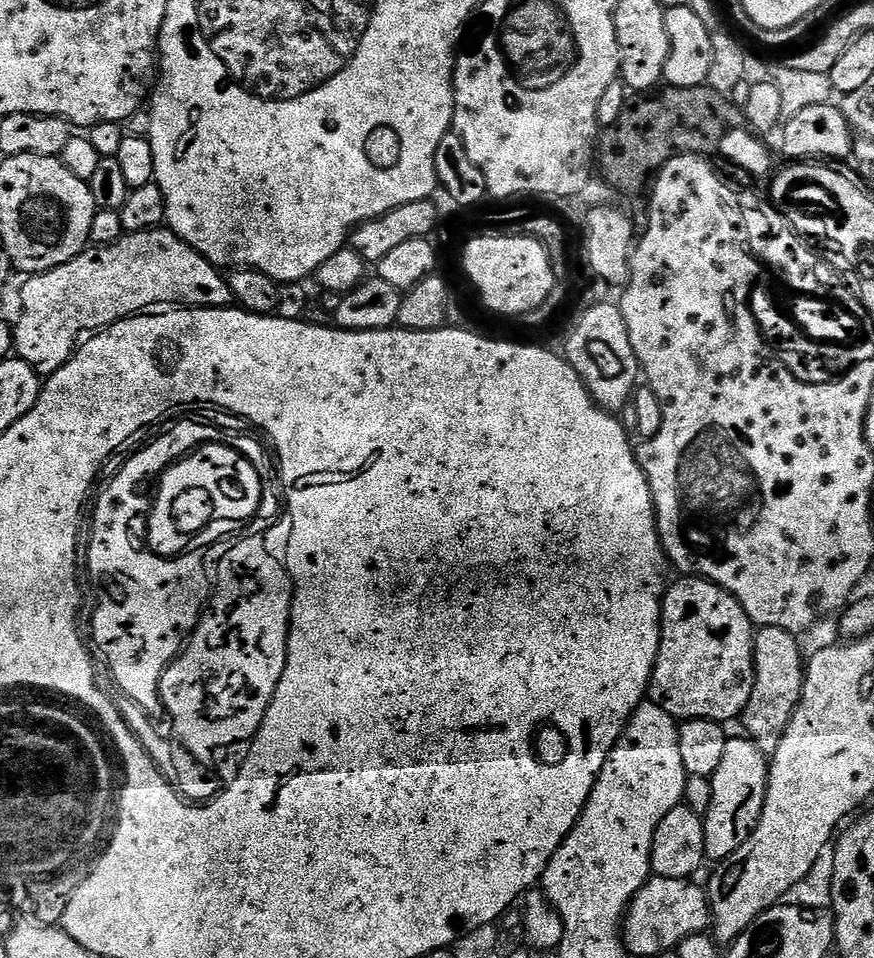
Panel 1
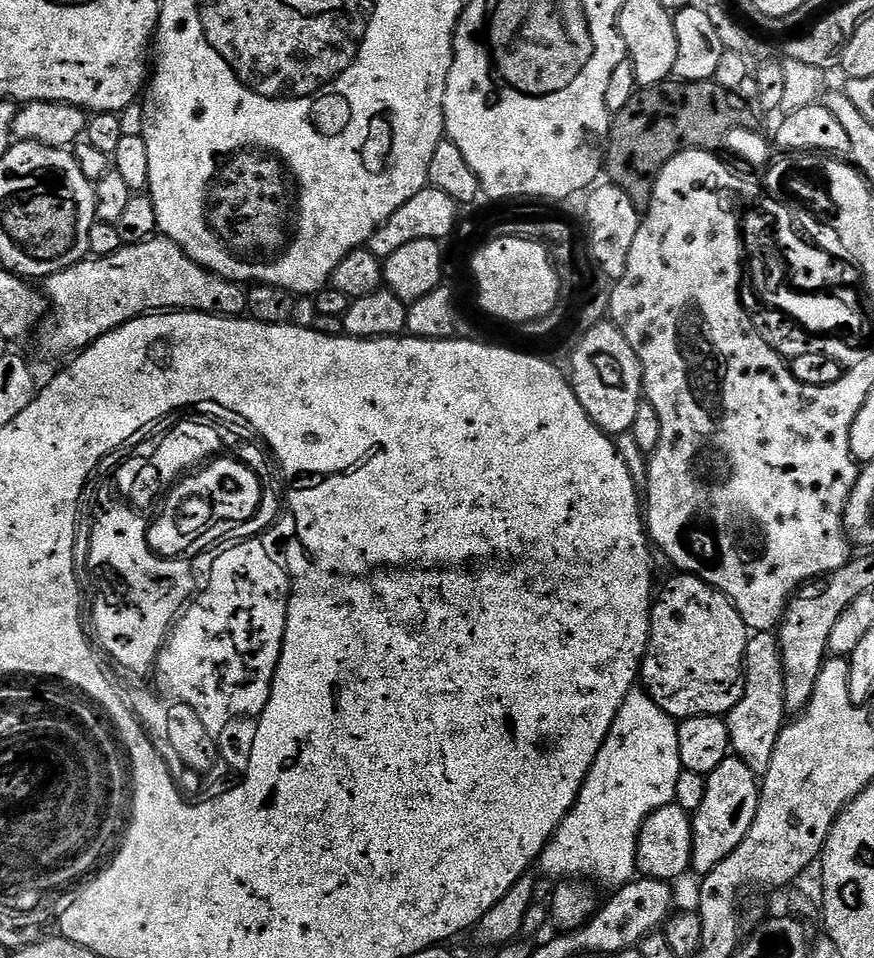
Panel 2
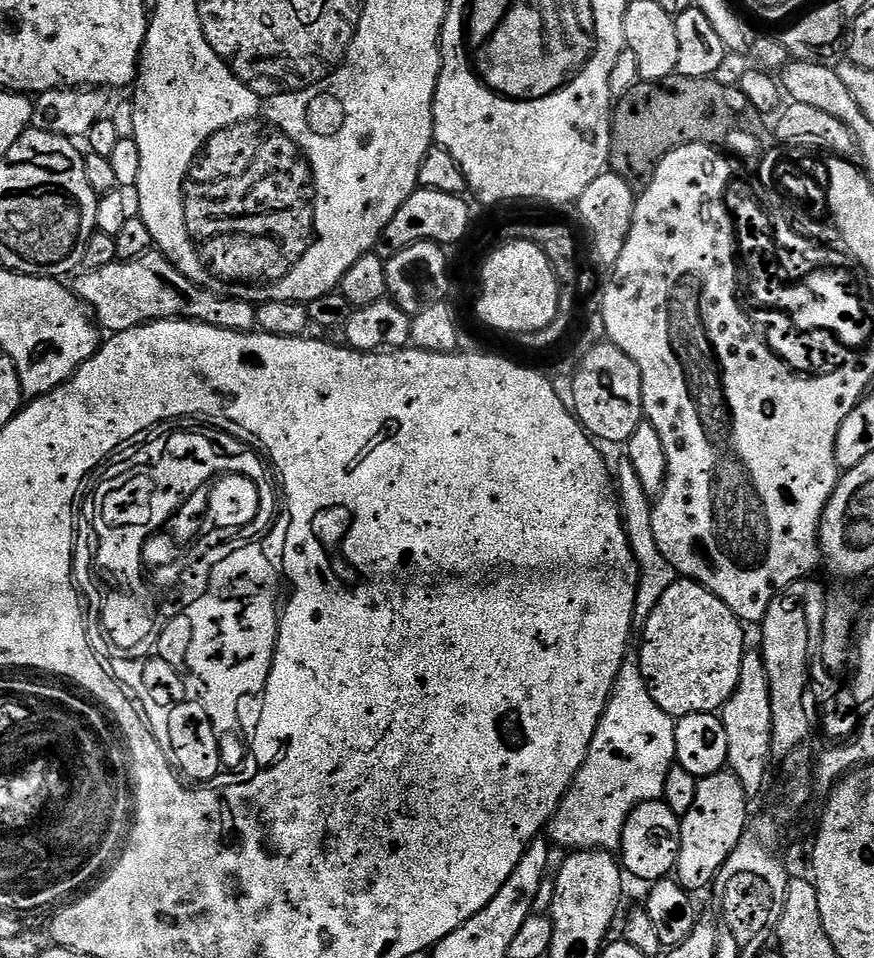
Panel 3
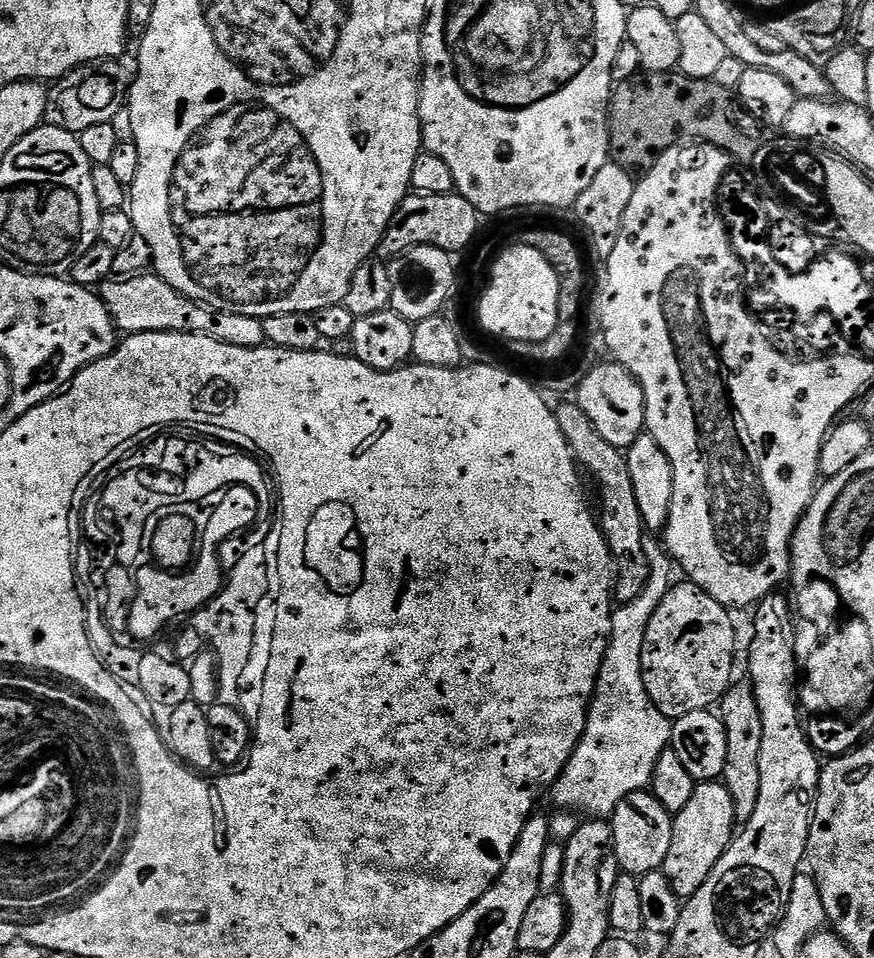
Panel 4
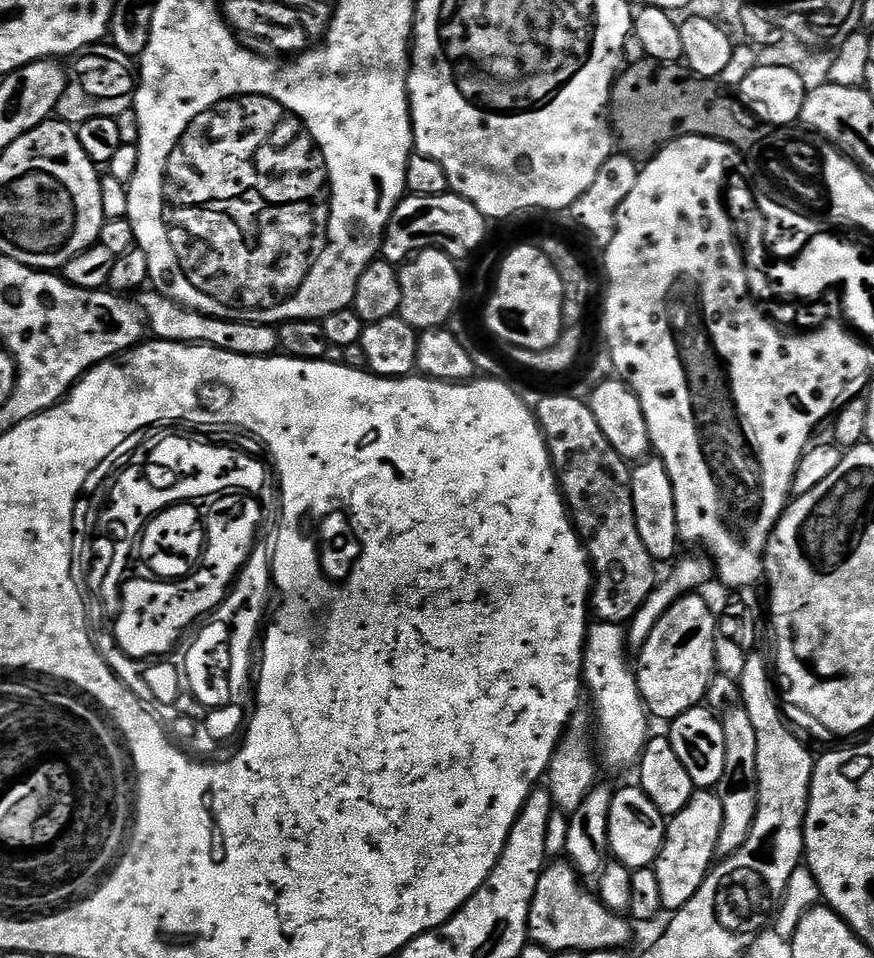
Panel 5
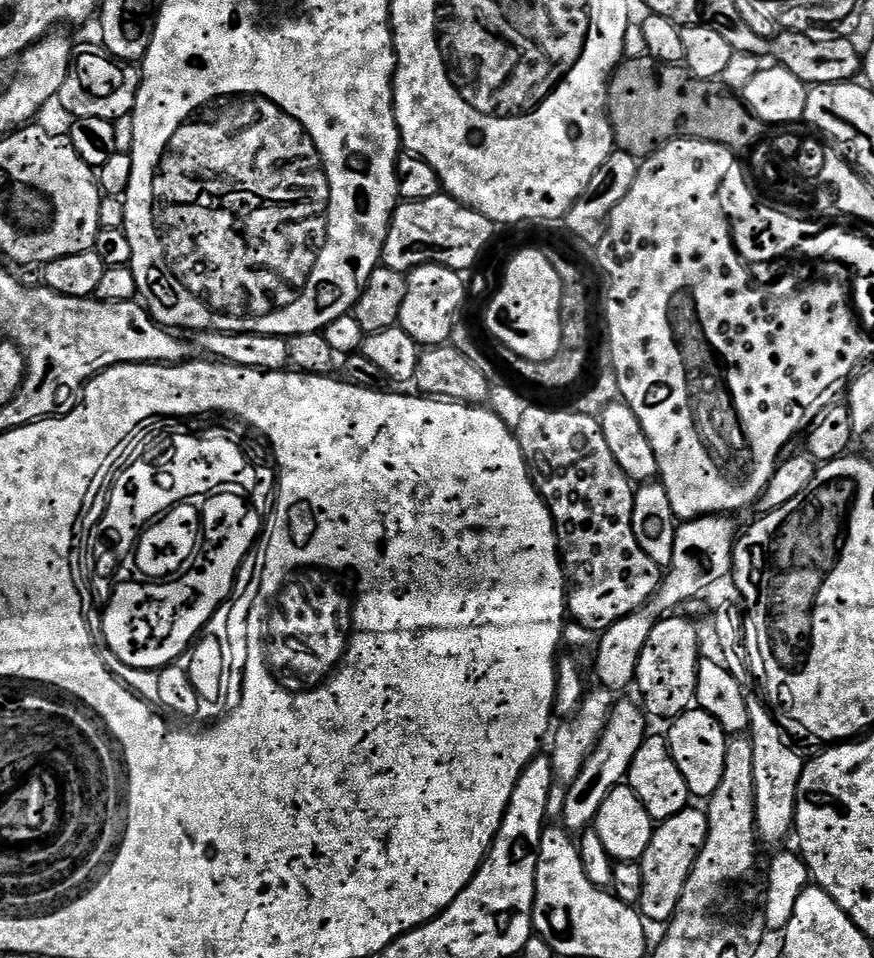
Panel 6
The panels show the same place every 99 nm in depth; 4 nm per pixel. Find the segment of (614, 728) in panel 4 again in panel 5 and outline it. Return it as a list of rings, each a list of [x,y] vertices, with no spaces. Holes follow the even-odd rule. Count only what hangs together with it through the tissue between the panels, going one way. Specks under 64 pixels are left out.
[[[592,622],[588,626],[588,636],[584,640],[584,671],[582,673],[582,678],[585,683],[588,682],[592,688],[592,696],[596,702],[597,708],[600,710],[600,752],[598,748],[598,756],[602,761],[604,759],[604,764],[608,768],[628,768],[637,763],[640,759],[640,755],[644,753],[644,747],[648,745],[650,739],[650,731],[648,732],[648,720],[650,721],[650,713],[647,708],[644,707],[644,699],[640,696],[640,688],[636,684],[636,673],[634,671],[633,661],[630,659],[628,661],[628,655],[630,655],[630,649],[628,647],[628,634],[624,624],[605,624],[603,622]]]

